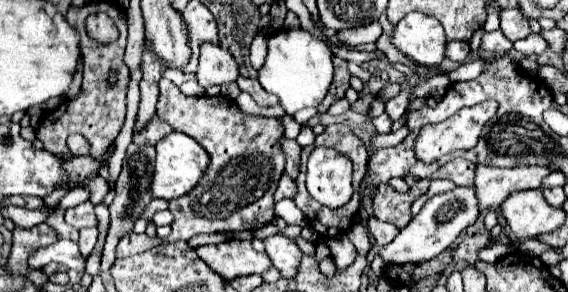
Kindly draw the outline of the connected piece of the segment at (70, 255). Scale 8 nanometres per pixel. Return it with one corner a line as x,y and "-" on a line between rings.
56,240
56,244
36,248
36,252
32,252
32,256
28,258
28,266
32,270
40,270
50,262
58,262
80,272
86,270
86,260
80,256
78,244
72,240

